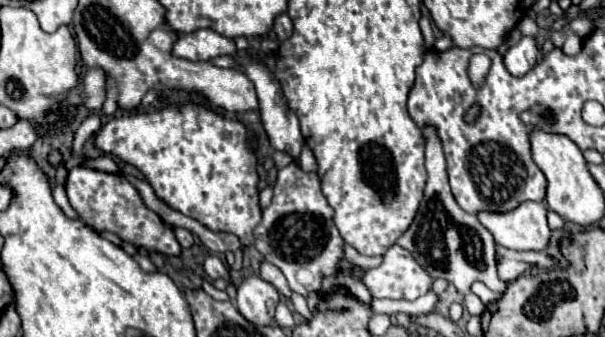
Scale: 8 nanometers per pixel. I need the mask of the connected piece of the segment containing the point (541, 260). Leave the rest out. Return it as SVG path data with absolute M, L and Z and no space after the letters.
M497 246L497 254L501 254L499 260L499 280L501 282L511 282L517 276L525 274L533 266L537 268L553 268L557 264L555 256L549 256L547 252L513 252L507 248Z

